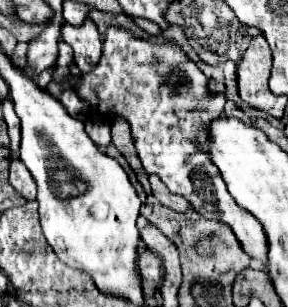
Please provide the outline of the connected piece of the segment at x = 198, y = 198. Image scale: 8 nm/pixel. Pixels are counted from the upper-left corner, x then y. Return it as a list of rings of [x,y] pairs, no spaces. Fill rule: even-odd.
[[[110,25],[110,27],[106,29],[106,39],[104,39],[104,43],[102,43],[102,57],[100,57],[100,61],[98,61],[98,63],[96,63],[96,65],[94,65],[86,75],[80,75],[80,77],[74,77],[74,75],[70,73],[72,63],[74,63],[74,57],[72,57],[70,47],[68,47],[66,43],[62,43],[62,41],[60,41],[60,45],[58,45],[58,61],[52,65],[52,81],[58,81],[58,83],[60,83],[60,81],[68,79],[68,83],[72,85],[72,89],[78,93],[78,97],[80,97],[82,101],[86,101],[86,103],[90,105],[90,109],[92,109],[92,113],[94,113],[96,117],[106,119],[106,121],[112,121],[112,119],[116,119],[116,117],[126,119],[126,121],[128,121],[128,125],[130,125],[130,129],[132,129],[134,145],[136,145],[138,157],[140,157],[142,167],[146,169],[146,173],[154,173],[154,175],[162,177],[162,181],[166,183],[166,187],[168,187],[172,193],[186,197],[186,199],[192,203],[192,207],[194,207],[202,217],[206,217],[206,219],[218,219],[218,221],[228,223],[228,225],[234,229],[234,235],[236,235],[236,237],[238,237],[238,241],[242,243],[244,251],[246,251],[250,257],[258,257],[258,259],[262,259],[262,261],[266,263],[266,235],[262,233],[262,225],[260,225],[260,221],[258,221],[254,215],[246,213],[246,209],[242,209],[242,207],[232,199],[232,195],[228,193],[228,187],[226,187],[226,183],[224,183],[224,179],[222,179],[222,175],[220,175],[218,167],[212,163],[210,153],[208,153],[208,151],[204,151],[204,149],[208,149],[208,145],[202,145],[204,141],[210,141],[210,139],[206,139],[206,135],[208,135],[208,129],[206,129],[206,127],[208,127],[208,125],[212,125],[212,121],[216,121],[218,117],[222,117],[226,99],[224,99],[224,95],[212,95],[208,89],[204,89],[202,93],[190,93],[188,97],[186,97],[186,93],[174,93],[174,77],[172,77],[172,41],[166,41],[166,43],[154,43],[154,41],[148,41],[148,39],[142,39],[142,37],[134,37],[134,35],[132,35],[132,31],[130,31],[130,29],[126,29],[126,27]]]

